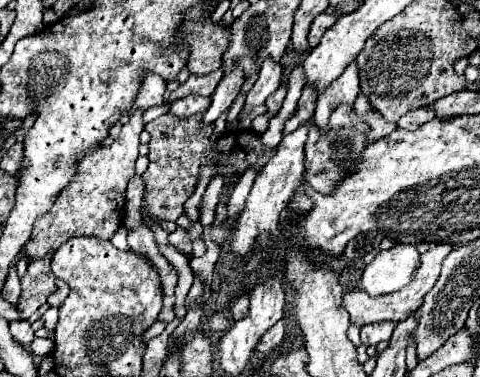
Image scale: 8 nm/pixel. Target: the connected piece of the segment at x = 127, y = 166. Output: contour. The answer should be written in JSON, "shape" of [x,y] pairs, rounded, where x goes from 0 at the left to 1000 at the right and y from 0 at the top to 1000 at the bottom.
{"shape":[[[285,289],[273,316],[256,332],[248,363],[227,385],[190,395],[160,422],[156,464],[144,491],[127,501],[106,560],[85,570],[69,597],[69,623],[56,650],[56,676],[94,682],[102,666],[119,666],[148,629],[206,629],[231,634],[256,586],[260,565],[260,496],[281,464],[281,427],[290,416],[290,358],[298,347],[298,294]]]}

